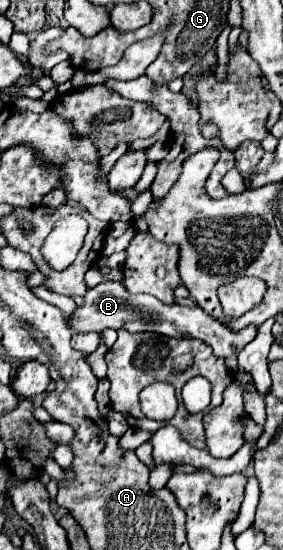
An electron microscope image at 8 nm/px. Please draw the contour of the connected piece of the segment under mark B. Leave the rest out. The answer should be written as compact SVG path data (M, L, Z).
M103 282L95 288L89 288L83 296L83 304L75 308L75 312L67 318L67 326L71 326L73 332L103 332L107 328L113 330L127 330L131 334L135 332L153 332L163 334L169 338L197 338L209 344L219 358L227 358L231 354L239 354L255 336L257 326L251 324L239 332L231 330L223 322L211 318L205 314L199 306L187 308L179 304L163 304L155 296L149 294L129 294L123 286L123 282Z

